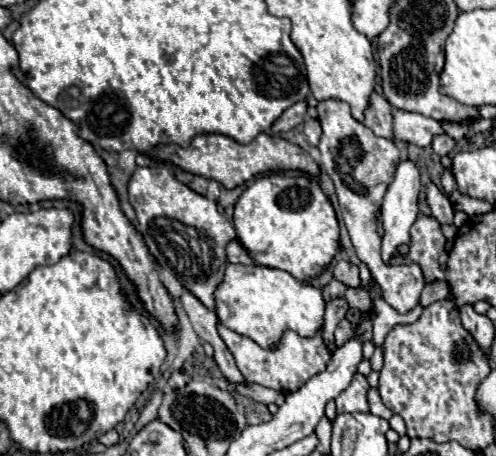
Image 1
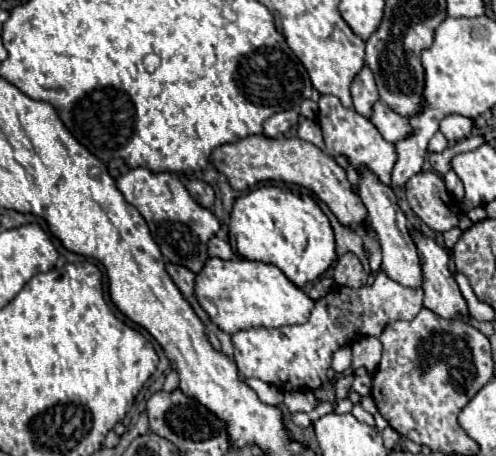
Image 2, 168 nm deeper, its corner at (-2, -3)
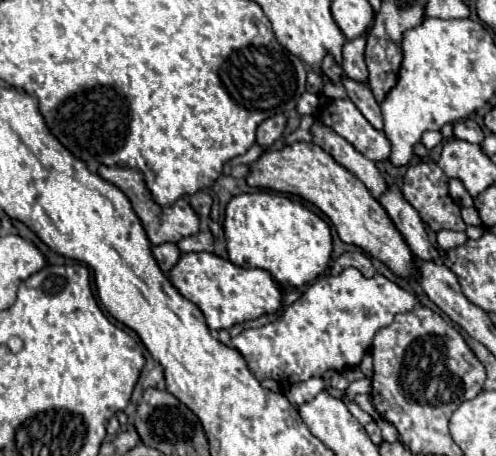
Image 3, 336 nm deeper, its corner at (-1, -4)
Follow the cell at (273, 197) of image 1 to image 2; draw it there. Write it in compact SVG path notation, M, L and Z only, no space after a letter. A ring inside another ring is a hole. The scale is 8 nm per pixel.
M260 186L234 202L230 214L230 244L232 240L236 256L278 266L298 288L320 278L336 260L332 226L314 198L278 186Z

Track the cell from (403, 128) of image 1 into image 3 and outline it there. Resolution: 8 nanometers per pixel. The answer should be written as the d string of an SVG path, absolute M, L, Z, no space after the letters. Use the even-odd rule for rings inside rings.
M343 77L343 85L347 89L349 99L361 109L361 113L365 113L365 119L375 127L375 129L383 129L383 117L381 117L381 109L379 103L375 101L371 89L363 83L351 81L347 77Z

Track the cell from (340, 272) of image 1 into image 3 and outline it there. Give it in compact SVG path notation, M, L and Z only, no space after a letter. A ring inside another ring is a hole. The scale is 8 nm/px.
M349 251L349 253L343 253L331 267L331 275L339 275L343 269L347 267L355 267L363 273L363 277L373 277L375 275L375 267L371 265L371 259L361 253L361 251Z

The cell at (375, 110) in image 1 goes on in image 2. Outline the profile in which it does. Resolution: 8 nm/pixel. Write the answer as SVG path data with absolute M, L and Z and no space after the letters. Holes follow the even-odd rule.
M366 64L354 76L350 92L352 92L356 112L362 112L362 116L368 118L374 100L378 100L378 90L376 90L376 84L374 84L374 74L370 72L370 68Z

